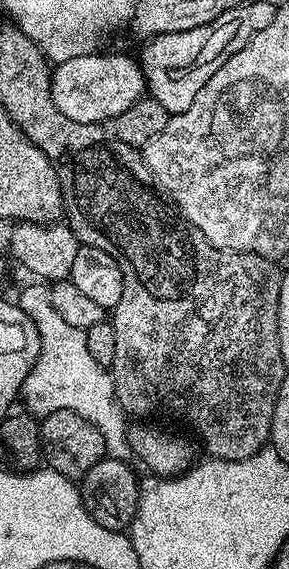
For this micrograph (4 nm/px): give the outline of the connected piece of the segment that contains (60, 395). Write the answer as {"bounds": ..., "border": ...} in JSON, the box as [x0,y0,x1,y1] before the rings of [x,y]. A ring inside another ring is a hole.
{"bounds":[16,283,135,461],"border":[[[32,283],[16,297],[18,308],[32,318],[40,334],[40,354],[28,374],[24,389],[25,411],[35,418],[41,418],[56,410],[72,410],[72,414],[80,414],[80,418],[92,422],[92,426],[100,430],[109,459],[133,461],[135,455],[130,445],[128,417],[118,405],[113,375],[104,365],[96,362],[96,358],[92,358],[86,329],[71,326],[56,311],[52,306],[52,294],[45,283]]]}

